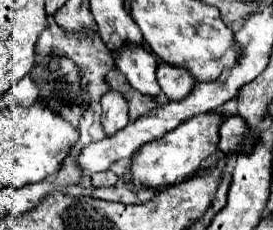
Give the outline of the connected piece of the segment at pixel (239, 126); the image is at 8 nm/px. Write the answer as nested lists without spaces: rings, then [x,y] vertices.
[[[223,117],[219,127],[219,149],[223,153],[247,153],[255,139],[257,133],[251,133],[241,117]]]

